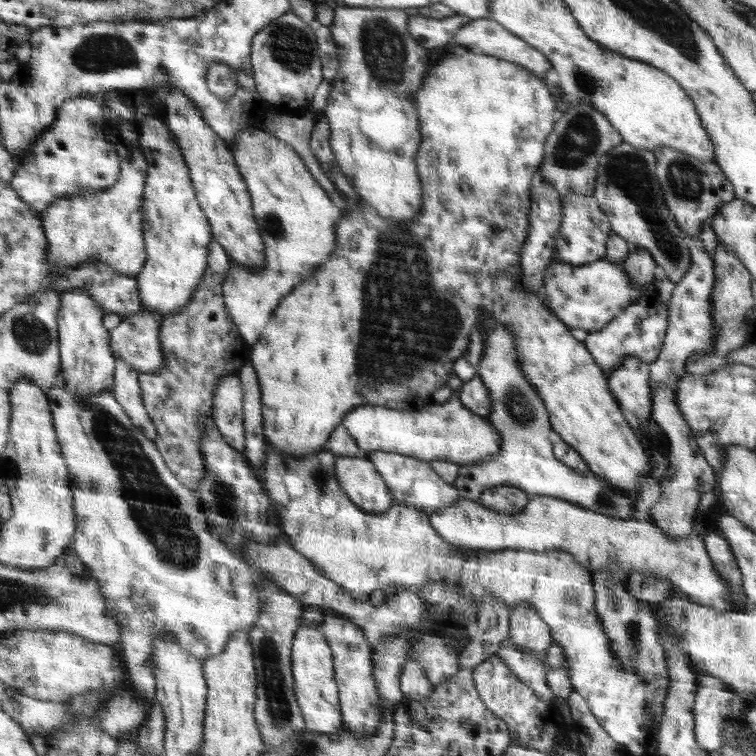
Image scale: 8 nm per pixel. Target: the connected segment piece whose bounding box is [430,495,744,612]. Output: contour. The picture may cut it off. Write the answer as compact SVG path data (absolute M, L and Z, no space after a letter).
M531 496L526 508L518 514L506 516L506 514L492 512L486 505L480 504L478 500L459 498L459 502L441 511L430 514L431 524L435 527L445 541L452 543L459 549L467 550L490 550L500 551L504 549L528 549L532 551L550 551L552 549L564 549L571 552L584 568L588 571L614 571L612 567L622 567L624 571L641 573L652 573L672 581L672 585L679 592L689 597L692 602L716 609L716 612L732 612L743 610L736 608L732 599L732 590L727 579L712 564L710 552L702 540L696 536L685 535L682 540L668 540L664 538L664 532L656 524L650 524L648 520L616 520L615 517L604 516L594 509L582 508L579 505L570 504L568 501L560 500L552 496Z

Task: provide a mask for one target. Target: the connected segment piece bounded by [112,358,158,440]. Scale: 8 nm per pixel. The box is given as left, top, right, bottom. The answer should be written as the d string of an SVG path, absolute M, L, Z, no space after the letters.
M117 358L117 360L115 386L112 389L118 401L127 409L127 414L135 420L136 426L140 427L146 436L155 440L158 429L144 401L144 389L141 382L143 374L134 369L126 359Z

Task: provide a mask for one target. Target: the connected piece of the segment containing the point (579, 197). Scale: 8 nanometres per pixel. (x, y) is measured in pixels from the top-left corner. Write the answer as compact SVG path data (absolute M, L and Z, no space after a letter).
M570 193L562 201L562 212L558 235L554 238L558 260L573 265L585 265L602 259L607 252L611 224L608 224L608 217L600 208L599 201L593 195Z

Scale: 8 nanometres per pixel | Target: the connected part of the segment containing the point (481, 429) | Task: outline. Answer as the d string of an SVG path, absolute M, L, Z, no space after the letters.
M456 396L444 402L442 405L434 405L419 409L418 411L400 411L385 407L367 405L357 407L343 417L342 425L347 428L364 454L371 454L372 451L397 452L401 455L416 457L421 461L440 460L454 462L457 465L478 464L482 460L488 460L490 456L498 454L502 450L503 436L500 435L499 428L496 428L487 417L472 413L470 409L463 405Z

